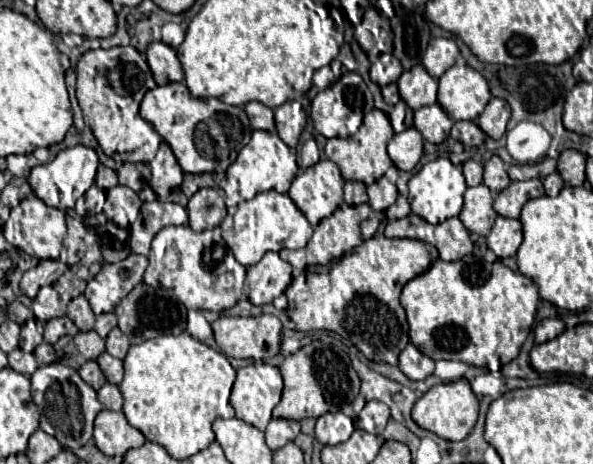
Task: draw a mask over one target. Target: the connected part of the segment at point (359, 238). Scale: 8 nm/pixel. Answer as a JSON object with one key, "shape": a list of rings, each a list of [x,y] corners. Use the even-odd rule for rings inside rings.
{"shape":[[[369,203],[341,205],[333,215],[329,215],[327,219],[323,219],[323,223],[319,223],[315,227],[315,233],[309,239],[307,247],[297,250],[282,249],[279,255],[283,260],[289,261],[292,266],[292,274],[296,277],[309,266],[327,265],[331,261],[339,259],[343,253],[357,247],[359,243],[363,243],[365,239],[371,239],[375,235],[375,231],[377,231],[377,225],[379,225],[379,221],[375,217],[375,211],[371,211]],[[293,257],[297,257],[297,259],[293,259]],[[293,261],[297,261],[297,263],[293,263]]]}

